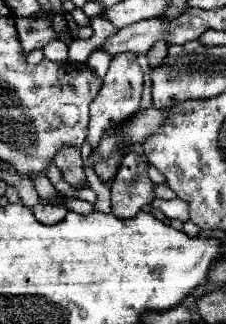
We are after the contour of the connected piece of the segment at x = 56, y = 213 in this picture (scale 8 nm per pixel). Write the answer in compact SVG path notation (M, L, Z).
M36 204L32 210L42 224L56 224L66 216L66 208L56 204Z

